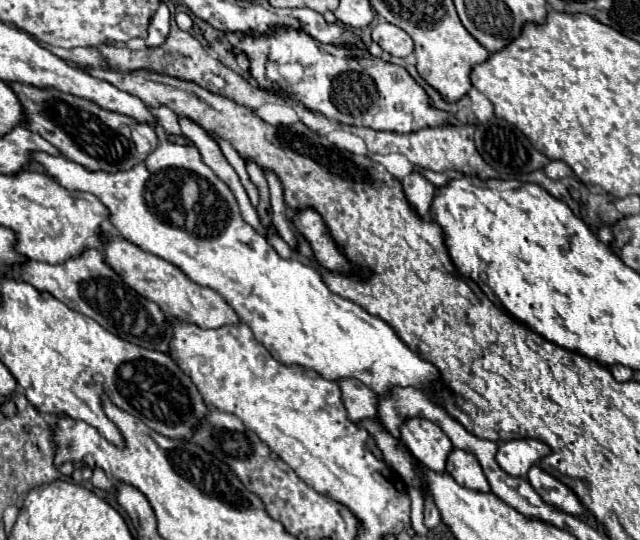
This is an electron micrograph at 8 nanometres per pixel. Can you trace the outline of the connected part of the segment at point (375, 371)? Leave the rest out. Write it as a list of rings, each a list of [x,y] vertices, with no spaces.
[[[169,107],[152,109],[152,113],[157,117],[157,149],[145,159],[145,163],[139,163],[127,171],[89,171],[63,155],[49,155],[43,151],[33,151],[31,159],[37,161],[57,183],[61,183],[61,187],[95,195],[107,207],[109,221],[113,227],[117,227],[121,237],[135,243],[143,251],[159,255],[161,259],[177,265],[195,283],[221,293],[223,299],[239,315],[239,319],[251,327],[255,339],[273,355],[273,359],[281,363],[299,363],[305,369],[313,369],[331,381],[339,377],[355,377],[377,395],[387,395],[395,385],[425,389],[427,385],[437,383],[437,369],[413,353],[383,319],[369,315],[357,303],[331,293],[315,267],[303,265],[295,257],[279,257],[267,239],[243,221],[235,195],[203,163],[201,153],[193,141],[179,145],[169,139],[171,135],[185,137],[177,115]]]

